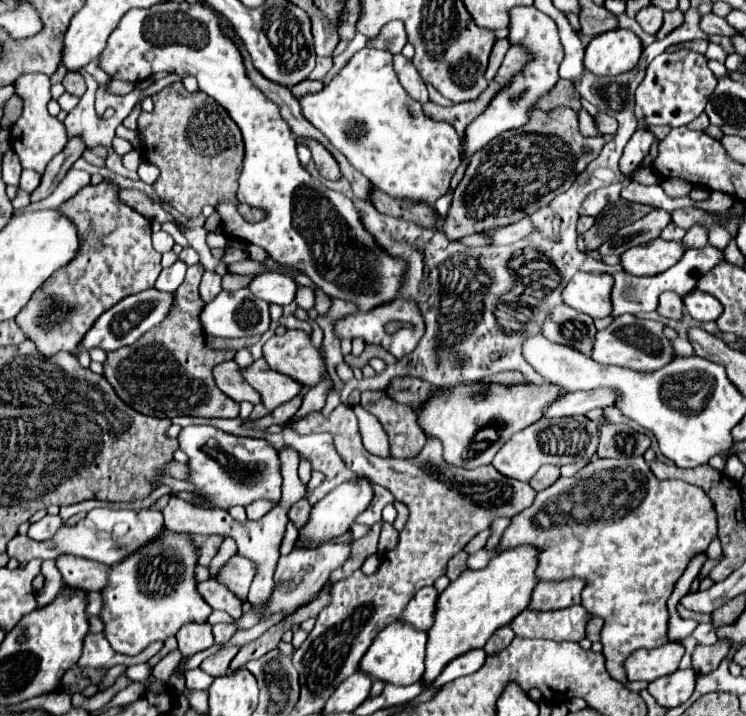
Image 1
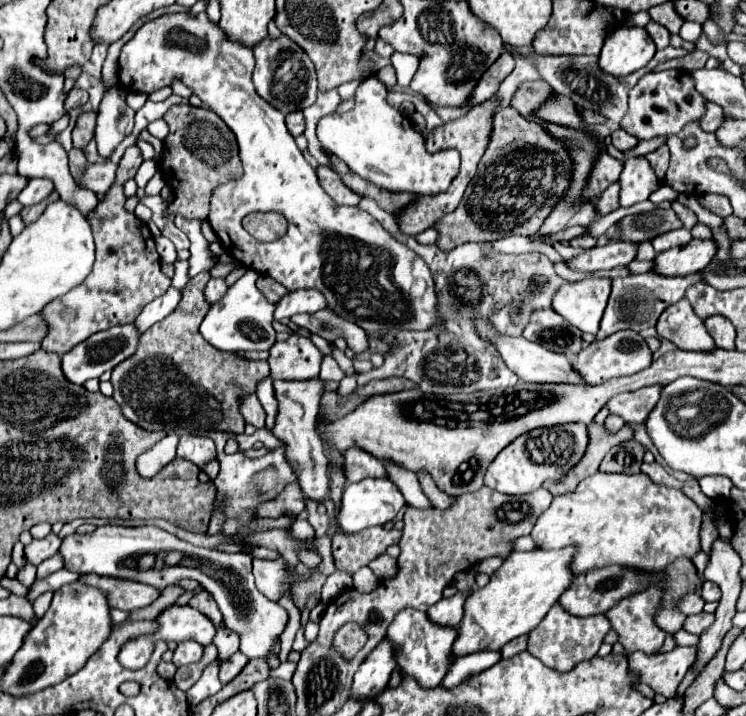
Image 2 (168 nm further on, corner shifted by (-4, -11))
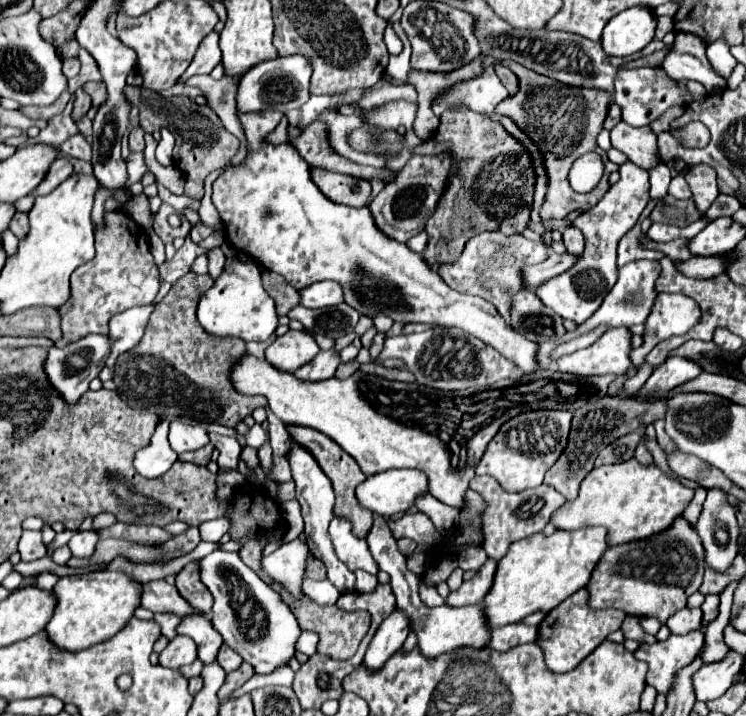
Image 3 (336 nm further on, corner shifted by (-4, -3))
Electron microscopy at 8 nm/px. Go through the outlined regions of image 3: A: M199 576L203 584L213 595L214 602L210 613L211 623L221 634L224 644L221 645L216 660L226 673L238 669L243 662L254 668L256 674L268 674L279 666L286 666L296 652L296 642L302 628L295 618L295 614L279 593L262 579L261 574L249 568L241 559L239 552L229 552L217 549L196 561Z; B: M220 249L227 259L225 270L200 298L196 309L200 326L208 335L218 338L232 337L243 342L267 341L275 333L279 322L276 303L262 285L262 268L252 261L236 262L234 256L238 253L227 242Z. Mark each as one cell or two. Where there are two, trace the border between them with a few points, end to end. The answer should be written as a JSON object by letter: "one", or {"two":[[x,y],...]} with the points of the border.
{"A":{"two":[[224,644],[228,644],[244,661]]},"B":"one"}

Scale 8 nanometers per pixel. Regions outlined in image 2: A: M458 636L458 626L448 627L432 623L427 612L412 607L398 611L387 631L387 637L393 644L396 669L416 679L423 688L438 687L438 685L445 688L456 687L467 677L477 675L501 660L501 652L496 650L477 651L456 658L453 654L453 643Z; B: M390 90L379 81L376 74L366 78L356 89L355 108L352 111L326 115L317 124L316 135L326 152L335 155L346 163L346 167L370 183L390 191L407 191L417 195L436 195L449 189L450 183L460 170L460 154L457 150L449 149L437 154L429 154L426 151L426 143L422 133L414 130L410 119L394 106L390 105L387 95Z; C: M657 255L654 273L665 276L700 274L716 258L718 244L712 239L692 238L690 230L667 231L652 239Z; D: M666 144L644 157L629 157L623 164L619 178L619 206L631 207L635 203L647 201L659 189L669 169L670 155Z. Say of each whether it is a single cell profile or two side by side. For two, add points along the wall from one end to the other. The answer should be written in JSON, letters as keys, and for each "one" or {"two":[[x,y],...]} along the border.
{"A":{"two":[[456,658],[447,671],[440,684]]},"B":"one","C":{"two":[[692,239],[683,245],[673,246],[657,254]]},"D":{"two":[[645,156],[652,169],[660,182]]}}

